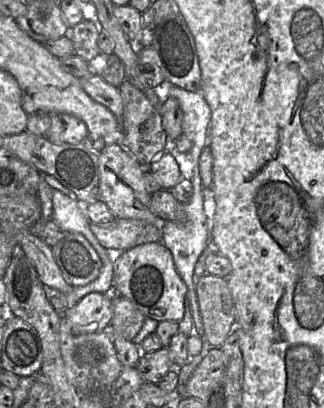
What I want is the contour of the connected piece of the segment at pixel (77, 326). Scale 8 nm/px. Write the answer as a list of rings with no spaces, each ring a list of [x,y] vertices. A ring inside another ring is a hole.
[[[92,292],[84,296],[63,315],[74,335],[110,331],[112,295]]]

